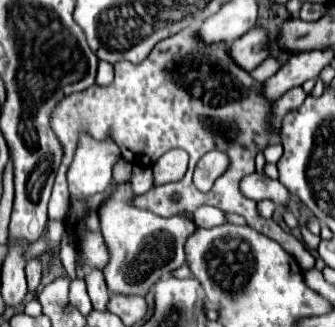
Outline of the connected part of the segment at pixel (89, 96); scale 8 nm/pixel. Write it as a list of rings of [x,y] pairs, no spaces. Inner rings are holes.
[[[192,28],[182,30],[176,36],[170,36],[166,40],[162,40],[160,44],[156,44],[152,48],[152,52],[148,54],[146,60],[142,60],[140,64],[132,64],[132,62],[118,62],[114,64],[114,72],[116,78],[110,86],[100,88],[100,86],[90,86],[84,92],[76,92],[66,96],[54,110],[52,114],[52,130],[56,132],[56,136],[60,138],[62,146],[64,146],[64,158],[60,164],[60,170],[56,174],[56,184],[54,184],[54,192],[52,192],[52,210],[50,210],[50,220],[62,220],[64,218],[64,208],[66,208],[66,200],[68,200],[68,184],[66,184],[66,170],[72,162],[80,132],[86,132],[90,136],[96,136],[96,140],[106,140],[108,136],[118,144],[118,148],[122,150],[122,158],[132,162],[132,164],[154,164],[166,150],[172,148],[182,148],[190,154],[190,164],[188,164],[188,172],[182,180],[169,183],[162,186],[153,187],[147,193],[141,196],[135,196],[132,204],[137,208],[146,208],[156,212],[158,216],[172,216],[176,212],[194,212],[198,206],[202,204],[210,204],[216,206],[224,212],[236,212],[240,216],[246,218],[248,226],[258,230],[260,234],[276,240],[286,252],[290,252],[302,270],[310,270],[314,268],[314,256],[306,250],[306,246],[296,240],[292,234],[284,232],[274,220],[266,220],[262,216],[258,216],[256,210],[256,202],[242,196],[242,192],[238,190],[238,182],[242,176],[254,172],[254,156],[258,150],[266,148],[266,144],[270,144],[272,136],[268,132],[268,118],[270,118],[270,108],[272,104],[268,100],[262,98],[260,94],[260,84],[256,80],[252,80],[252,76],[248,72],[244,72],[242,68],[238,68],[230,56],[228,50],[222,44],[214,44],[214,46],[204,46],[198,44],[196,38],[192,38]],[[210,150],[220,150],[230,158],[230,164],[226,168],[226,172],[214,182],[214,188],[208,194],[202,194],[200,190],[194,188],[192,184],[192,172],[194,172],[194,164]]]

